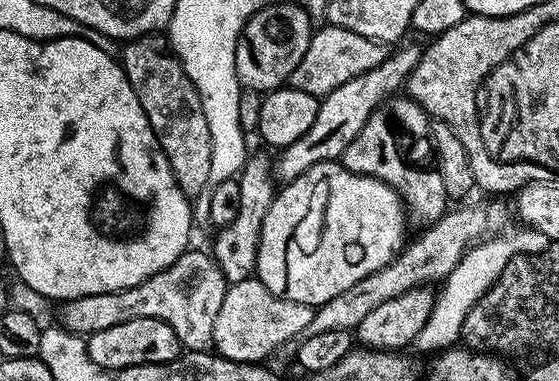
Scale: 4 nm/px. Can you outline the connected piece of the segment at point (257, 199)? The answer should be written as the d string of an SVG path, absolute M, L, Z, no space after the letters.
M251 156L242 161L237 177L241 186L241 203L237 209L237 218L229 222L229 226L218 229L214 234L215 245L209 248L217 266L221 266L221 274L225 274L228 285L245 282L255 276L257 266L257 246L261 238L261 226L265 222L265 214L269 214L269 206L277 191L277 181L273 175L273 160L267 156Z

